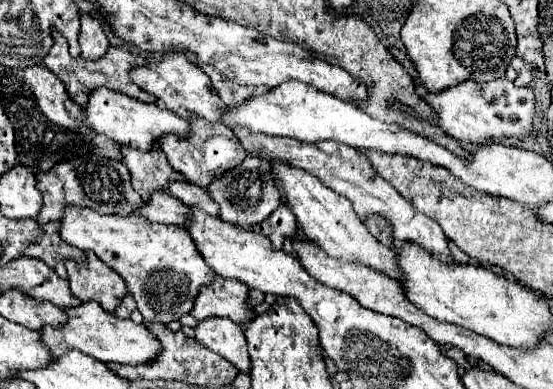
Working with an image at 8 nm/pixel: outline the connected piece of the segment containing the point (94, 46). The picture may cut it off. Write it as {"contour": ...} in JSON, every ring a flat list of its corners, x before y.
{"contour":[[81,18,79,44,81,44,81,58,83,60,97,60,107,52,109,40,107,40,107,36,103,32,101,20]]}

